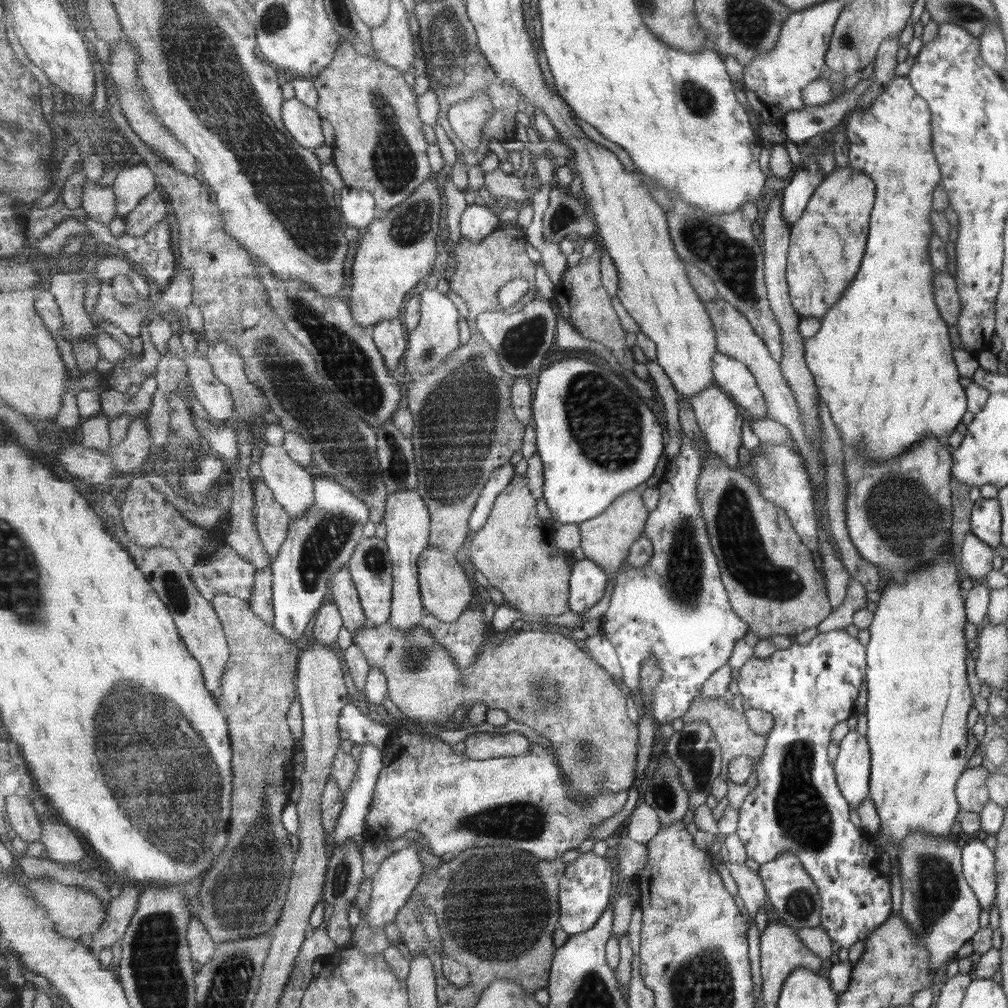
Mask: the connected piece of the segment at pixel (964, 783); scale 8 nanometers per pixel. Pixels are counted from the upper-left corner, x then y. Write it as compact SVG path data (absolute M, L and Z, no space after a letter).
M978 765L967 766L959 775L954 788L959 811L977 813L989 801L988 790L984 785L988 773L982 765Z

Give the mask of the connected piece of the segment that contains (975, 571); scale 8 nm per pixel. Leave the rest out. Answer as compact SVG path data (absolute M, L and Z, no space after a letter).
M967 533L959 552L959 568L971 578L985 578L992 569L993 549L983 544L973 533Z

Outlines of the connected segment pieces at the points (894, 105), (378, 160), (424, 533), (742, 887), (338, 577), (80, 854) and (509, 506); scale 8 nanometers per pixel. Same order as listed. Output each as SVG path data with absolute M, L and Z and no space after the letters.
M907 76L890 78L884 89L868 104L864 111L851 110L844 119L845 143L849 148L848 166L868 176L874 184L874 203L868 218L868 235L859 270L844 290L841 298L820 319L819 330L811 337L802 340L804 360L809 373L813 376L818 398L829 411L829 416L839 433L841 442L845 441L858 448L858 453L866 461L884 461L904 453L914 442L925 437L941 438L959 424L966 411L964 389L959 385L959 376L951 358L951 343L947 335L946 322L938 313L933 302L933 270L928 261L928 242L932 232L929 213L932 211L932 192L940 182L940 172L935 155L931 152L930 112L927 103L913 90Z
M343 42L333 62L317 78L314 85L320 94L318 113L333 126L335 142L333 163L337 165L346 186L367 190L376 198L379 209L391 211L402 205L427 179L434 176L427 156L429 142L423 134L418 96L405 82L403 73L380 58L359 54L353 44Z
M401 490L397 494L388 497L386 506L385 524L387 528L386 541L388 542L389 554L392 555L393 563L393 598L392 616L390 623L403 632L416 628L422 621L426 611L420 589L420 574L418 561L421 553L430 544L432 533L432 516L425 500L416 490Z
M725 864L727 872L737 887L737 898L747 910L749 917L755 916L765 904L766 892L758 874L754 874L744 864Z
M346 564L332 579L333 602L339 607L344 626L356 634L368 620L363 610L359 590L354 583L351 571Z
M51 807L47 817L46 822L42 821L44 817L40 818L43 827L40 843L45 847L48 858L64 865L81 862L85 858L85 848L77 838L77 834L71 830L71 826L58 824Z
M526 474L516 475L508 488L501 492L487 524L471 538L469 557L472 564L486 577L489 584L502 592L509 606L524 613L525 617L534 614L559 616L569 612L572 561L566 550L557 546L552 524L537 516L537 498L531 494Z

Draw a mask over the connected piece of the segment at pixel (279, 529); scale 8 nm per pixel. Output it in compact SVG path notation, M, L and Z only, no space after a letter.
M261 476L252 479L252 488L256 506L256 527L273 564L287 538L292 518L274 498L272 490Z

